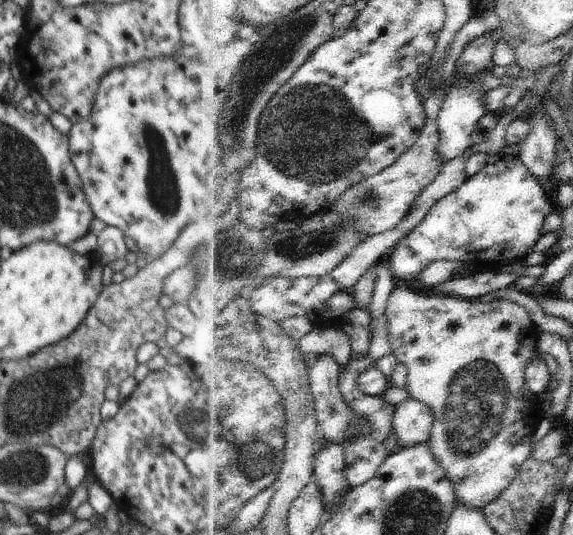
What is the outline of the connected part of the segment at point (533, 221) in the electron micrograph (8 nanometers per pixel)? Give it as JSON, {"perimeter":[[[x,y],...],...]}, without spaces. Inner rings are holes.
{"perimeter":[[[501,156],[498,162],[488,164],[482,172],[469,177],[468,182],[460,190],[439,200],[435,208],[424,218],[424,222],[396,246],[388,257],[395,282],[419,284],[424,270],[438,260],[464,260],[464,262],[472,260],[480,264],[480,271],[495,272],[499,272],[508,264],[521,262],[533,252],[534,246],[542,238],[548,216],[557,209],[548,203],[546,191],[547,188],[540,184],[540,180],[532,174],[520,156]]]}

